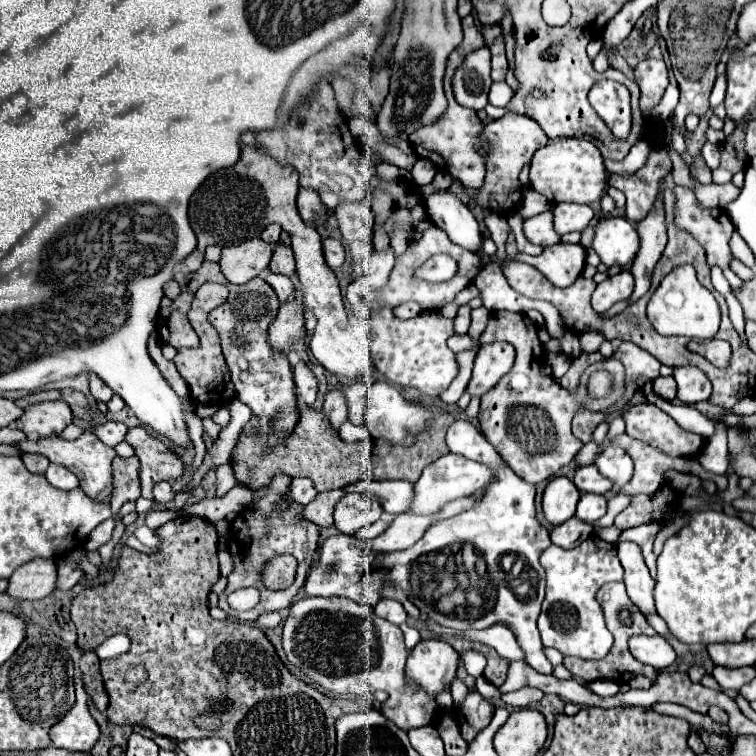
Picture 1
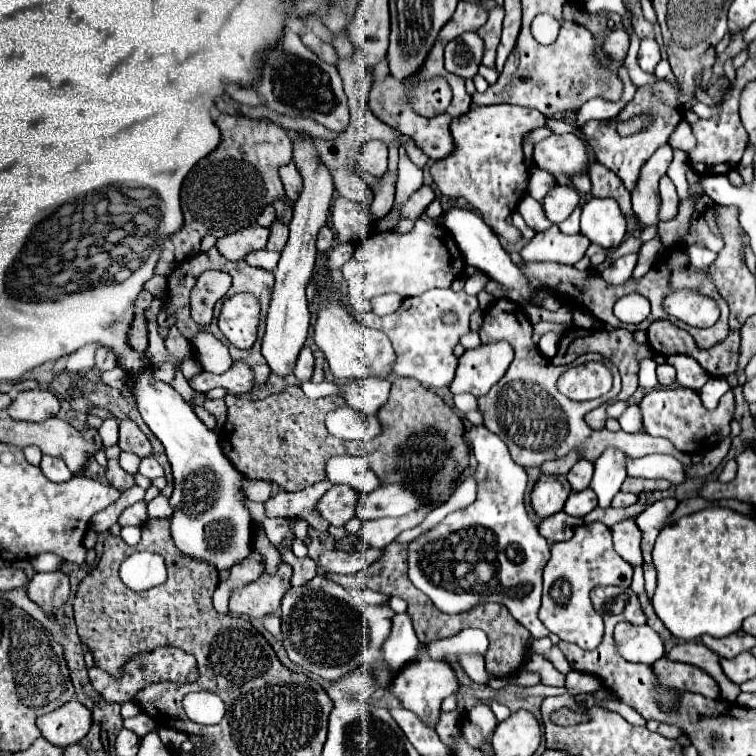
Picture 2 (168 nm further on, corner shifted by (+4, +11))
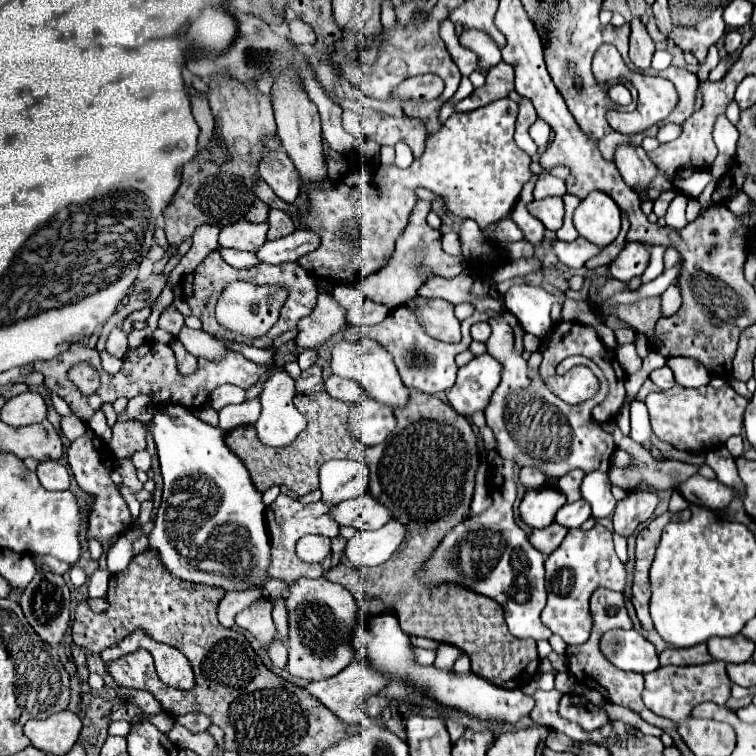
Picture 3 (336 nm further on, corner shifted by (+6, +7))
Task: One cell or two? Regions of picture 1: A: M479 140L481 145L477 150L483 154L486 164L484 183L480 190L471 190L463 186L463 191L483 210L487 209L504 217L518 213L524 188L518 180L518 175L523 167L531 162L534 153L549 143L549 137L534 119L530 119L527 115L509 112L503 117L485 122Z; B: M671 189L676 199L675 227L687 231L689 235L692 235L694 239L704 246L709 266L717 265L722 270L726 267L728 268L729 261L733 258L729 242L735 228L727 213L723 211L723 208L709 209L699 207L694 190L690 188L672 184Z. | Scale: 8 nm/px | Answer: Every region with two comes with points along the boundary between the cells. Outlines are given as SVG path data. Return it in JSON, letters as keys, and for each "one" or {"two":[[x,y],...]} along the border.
{"A":"one","B":"one"}

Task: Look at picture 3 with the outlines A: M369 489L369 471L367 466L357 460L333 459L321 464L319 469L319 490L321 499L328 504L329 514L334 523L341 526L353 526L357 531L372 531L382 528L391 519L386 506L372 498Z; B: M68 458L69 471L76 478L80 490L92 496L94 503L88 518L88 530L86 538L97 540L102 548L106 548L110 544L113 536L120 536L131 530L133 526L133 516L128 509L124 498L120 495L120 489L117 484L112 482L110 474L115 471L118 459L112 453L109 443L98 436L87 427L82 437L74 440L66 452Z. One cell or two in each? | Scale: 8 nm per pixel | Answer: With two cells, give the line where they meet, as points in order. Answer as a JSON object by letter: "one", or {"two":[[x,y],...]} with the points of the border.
{"A":{"two":[[367,491],[363,491],[349,499],[344,499],[330,508]]},"B":"one"}

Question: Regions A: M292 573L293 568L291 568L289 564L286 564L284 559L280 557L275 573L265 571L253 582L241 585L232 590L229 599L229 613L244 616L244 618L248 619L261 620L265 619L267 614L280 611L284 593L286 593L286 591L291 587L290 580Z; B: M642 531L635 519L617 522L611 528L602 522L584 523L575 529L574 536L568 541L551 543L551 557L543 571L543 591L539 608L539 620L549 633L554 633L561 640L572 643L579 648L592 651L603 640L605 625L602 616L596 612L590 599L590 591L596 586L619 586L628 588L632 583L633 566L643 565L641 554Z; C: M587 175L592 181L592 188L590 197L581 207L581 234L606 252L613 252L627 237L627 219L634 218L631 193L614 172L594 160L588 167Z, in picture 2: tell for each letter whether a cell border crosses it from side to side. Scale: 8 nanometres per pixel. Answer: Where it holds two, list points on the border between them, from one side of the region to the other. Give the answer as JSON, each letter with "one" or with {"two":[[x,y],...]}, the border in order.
{"A":"one","B":{"two":[[611,528],[613,549],[632,566]]},"C":{"two":[[590,197],[611,197],[627,218]]}}

